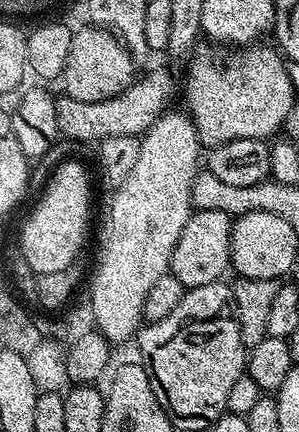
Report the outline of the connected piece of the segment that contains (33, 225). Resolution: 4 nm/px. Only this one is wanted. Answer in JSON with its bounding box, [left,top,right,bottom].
[19,161,93,275]

